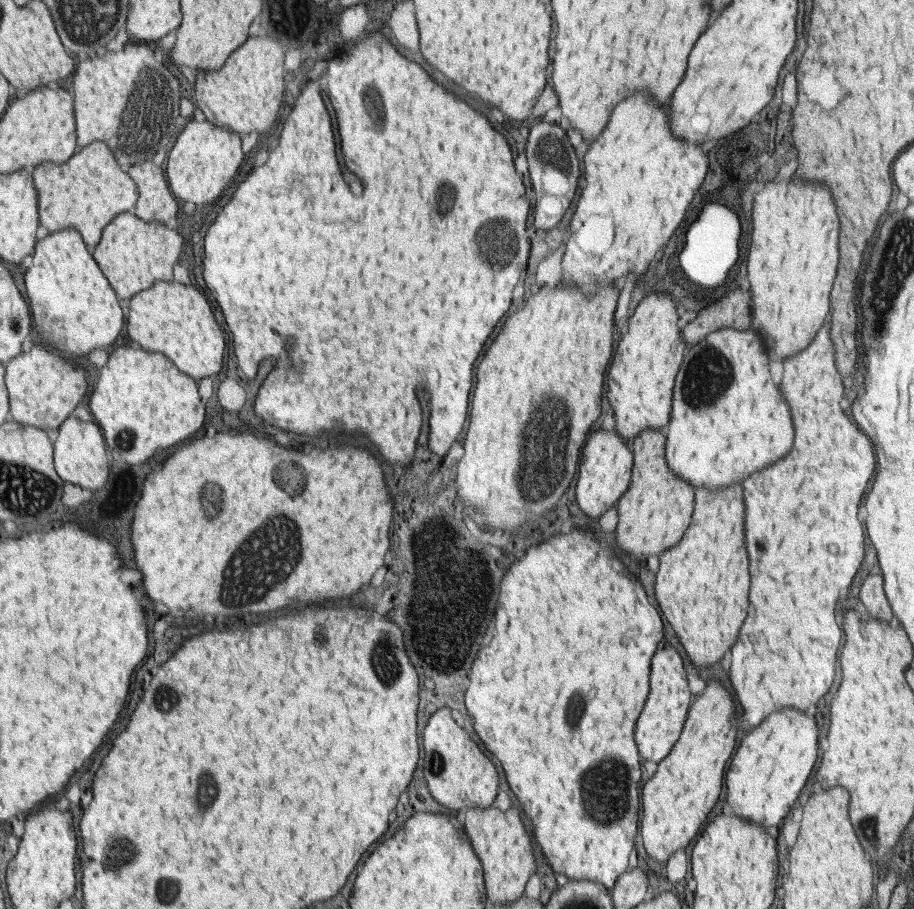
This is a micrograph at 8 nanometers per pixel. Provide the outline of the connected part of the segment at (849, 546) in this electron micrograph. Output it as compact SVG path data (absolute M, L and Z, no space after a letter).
M830 320L824 321L824 325L818 329L818 334L814 337L812 344L808 348L798 351L792 357L786 357L783 362L783 377L780 390L783 391L784 397L790 403L791 414L794 426L794 446L792 446L792 454L788 454L788 458L784 458L784 462L778 462L774 466L768 466L768 470L758 470L756 474L744 480L744 498L746 499L746 536L748 554L752 554L752 592L750 592L750 600L752 600L752 614L748 614L748 622L744 622L744 632L740 632L740 642L736 640L736 644L732 645L732 662L730 662L730 684L734 688L734 694L738 698L738 702L742 704L743 719L750 728L763 724L772 712L778 711L784 707L794 707L798 711L808 712L809 708L813 708L811 704L818 704L819 698L827 694L832 683L836 670L836 656L838 656L838 646L842 640L842 632L840 626L836 622L836 602L840 598L840 594L846 594L848 587L852 583L862 559L864 558L864 528L862 522L858 520L858 506L862 500L862 495L866 492L866 486L872 478L872 474L876 471L876 457L872 441L866 434L862 432L857 424L846 416L844 410L840 408L840 402L846 397L842 384L842 376L836 368L834 360L836 349L834 349L834 341L830 335Z

